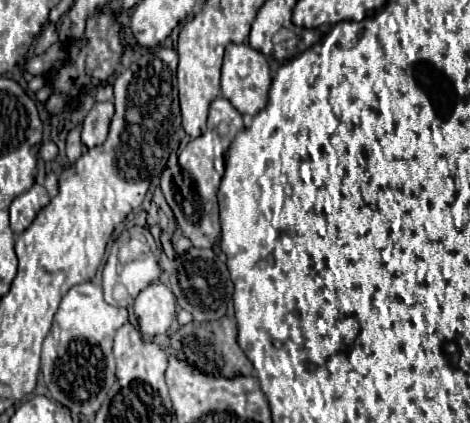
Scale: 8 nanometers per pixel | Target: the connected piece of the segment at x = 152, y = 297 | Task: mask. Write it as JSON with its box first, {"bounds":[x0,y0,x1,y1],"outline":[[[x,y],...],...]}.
{"bounds":[135,280,175,338],"outline":[[[159,280],[149,284],[135,298],[135,316],[139,320],[139,330],[143,336],[153,338],[169,330],[175,318],[175,296],[173,292]]]}

